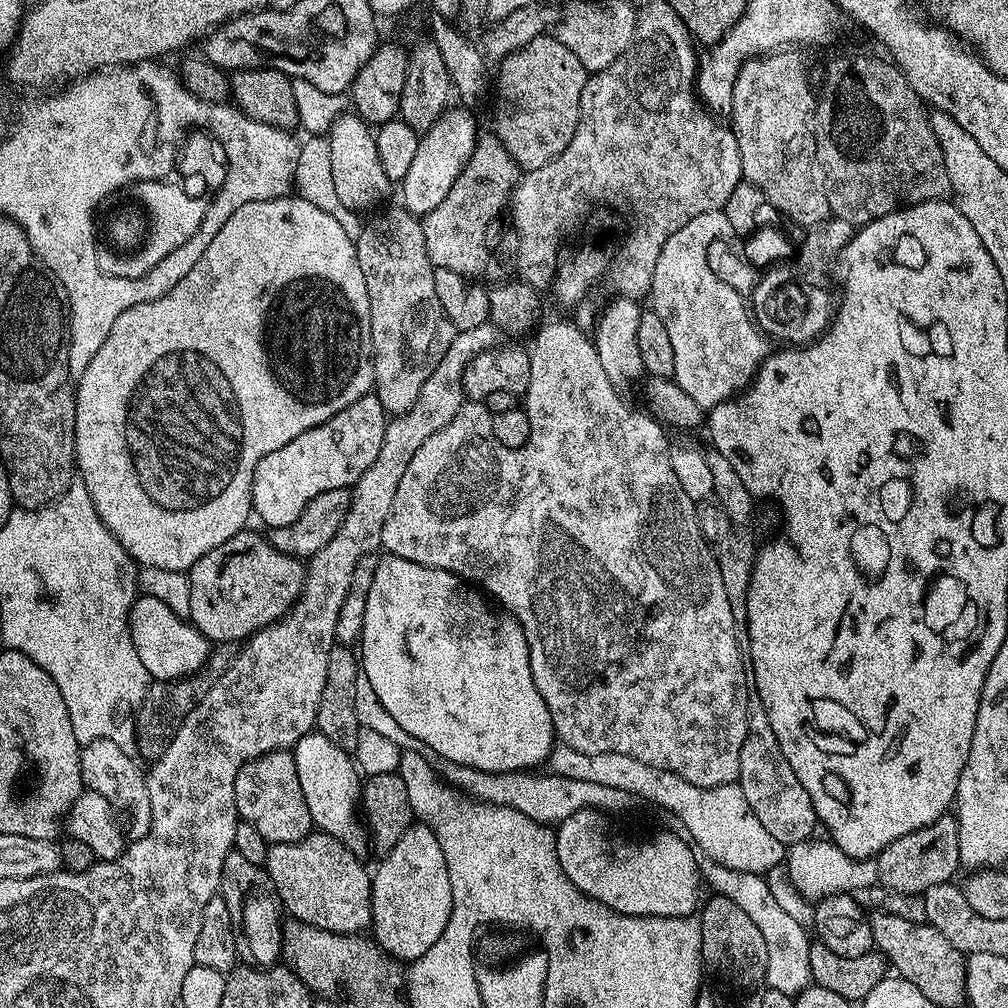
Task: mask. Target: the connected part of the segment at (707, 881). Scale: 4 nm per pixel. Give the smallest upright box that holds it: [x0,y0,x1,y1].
[664,814,812,997]

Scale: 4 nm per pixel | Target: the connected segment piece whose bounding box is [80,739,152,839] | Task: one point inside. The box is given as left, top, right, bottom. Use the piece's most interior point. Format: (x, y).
(108, 770)

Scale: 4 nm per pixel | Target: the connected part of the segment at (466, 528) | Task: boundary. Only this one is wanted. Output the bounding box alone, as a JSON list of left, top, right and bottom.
[380,320,750,788]

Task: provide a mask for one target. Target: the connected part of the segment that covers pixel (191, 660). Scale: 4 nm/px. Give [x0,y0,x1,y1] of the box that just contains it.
[128,595,210,681]

